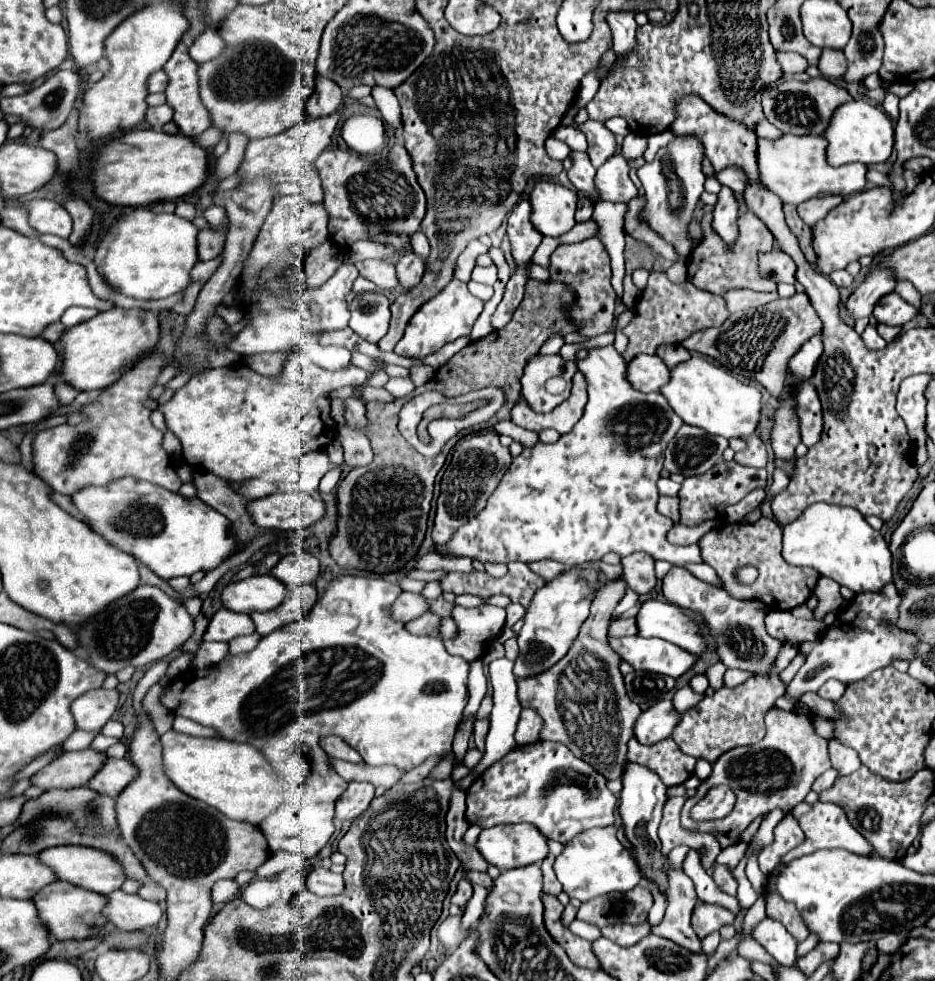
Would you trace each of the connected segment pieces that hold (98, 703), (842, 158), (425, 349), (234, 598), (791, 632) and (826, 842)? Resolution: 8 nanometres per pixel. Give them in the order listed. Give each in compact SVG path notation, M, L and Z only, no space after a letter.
M90 690L76 698L70 706L76 728L86 732L100 732L104 724L112 718L114 710L118 706L118 690Z
M852 100L842 104L842 108L834 112L834 120L830 120L830 128L826 130L826 140L828 140L830 164L838 164L838 166L850 164L850 162L880 164L880 162L886 162L892 154L894 124L890 116L878 106L866 100Z
M452 280L438 296L428 300L408 322L404 336L396 344L394 352L406 358L424 358L436 350L440 350L444 344L454 342L460 336L470 336L470 330L480 316L484 308L484 302L468 292L468 286L460 280Z
M270 574L252 576L228 584L222 590L220 598L224 608L238 613L268 612L274 606L282 604L282 600L286 598L286 586Z
M770 610L766 616L766 632L780 642L798 644L804 640L816 640L826 624L822 620L800 620L788 610Z
M818 800L816 804L800 802L798 806L792 808L790 814L798 820L800 828L802 828L804 834L806 834L806 840L804 840L798 848L794 848L794 852L788 852L788 854L782 856L782 862L784 862L784 864L796 860L796 858L800 858L800 856L812 854L812 852L816 852L816 850L824 850L824 848L844 848L844 850L854 852L854 854L872 852L870 844L866 844L866 840L862 840L862 834L858 834L858 830L854 830L854 828L850 826L850 820L848 820L844 808L840 808L840 806L836 806L836 804L826 804L826 802L820 802L820 800Z

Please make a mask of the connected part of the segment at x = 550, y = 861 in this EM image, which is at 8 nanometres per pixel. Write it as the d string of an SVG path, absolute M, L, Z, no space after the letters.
M548 856L542 864L542 874L544 874L544 892L550 892L554 896L558 896L562 892L562 884L558 882L556 874L554 874L554 856Z

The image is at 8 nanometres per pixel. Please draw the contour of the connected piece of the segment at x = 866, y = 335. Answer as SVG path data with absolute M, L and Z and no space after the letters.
M866 326L866 330L862 332L862 340L866 344L868 350L884 350L886 348L886 340L876 332L874 326Z

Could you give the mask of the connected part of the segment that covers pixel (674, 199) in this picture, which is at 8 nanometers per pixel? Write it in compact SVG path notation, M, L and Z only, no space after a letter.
M688 134L676 136L674 142L670 142L656 154L654 162L638 168L638 178L646 192L646 202L642 212L638 214L638 220L648 224L650 230L654 230L662 240L672 244L680 256L688 256L694 248L694 240L688 234L688 224L692 222L696 204L704 192L706 176L702 174L702 158L702 142L694 134Z

